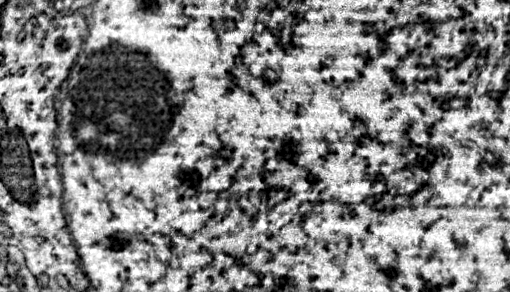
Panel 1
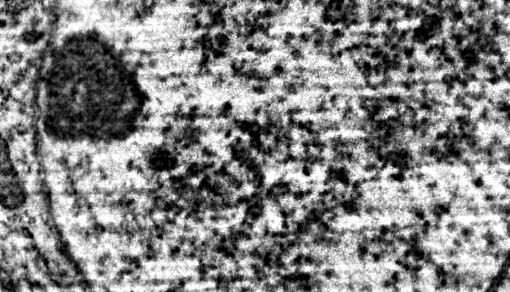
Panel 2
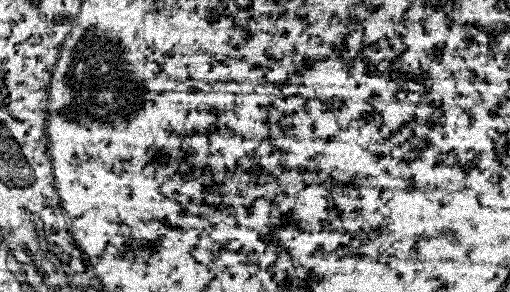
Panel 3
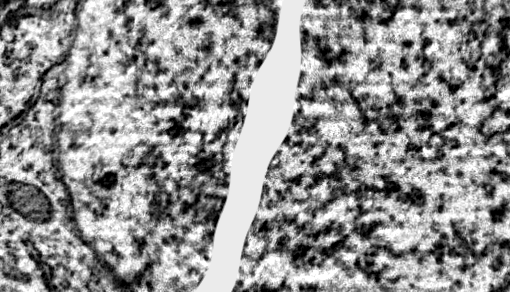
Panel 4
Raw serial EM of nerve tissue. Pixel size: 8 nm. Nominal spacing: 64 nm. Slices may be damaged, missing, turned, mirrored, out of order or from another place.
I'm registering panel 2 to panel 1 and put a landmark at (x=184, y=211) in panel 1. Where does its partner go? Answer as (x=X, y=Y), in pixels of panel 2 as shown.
(x=158, y=191)

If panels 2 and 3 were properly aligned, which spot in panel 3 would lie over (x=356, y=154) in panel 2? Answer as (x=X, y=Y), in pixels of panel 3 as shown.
(x=361, y=164)

